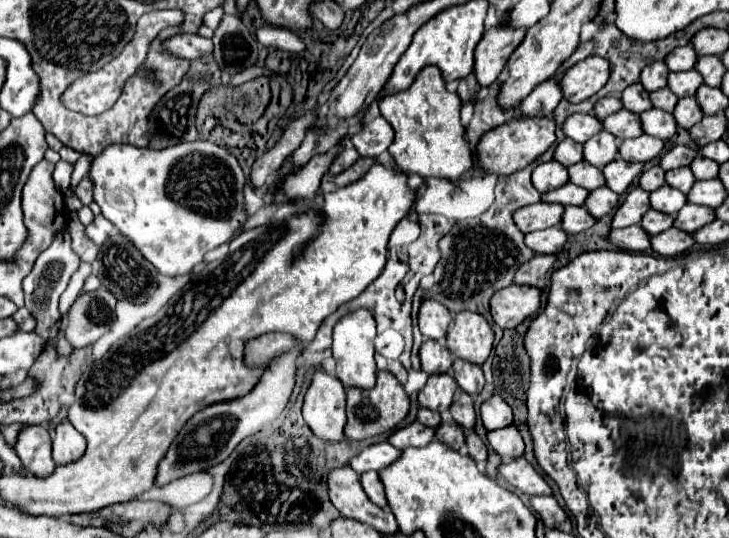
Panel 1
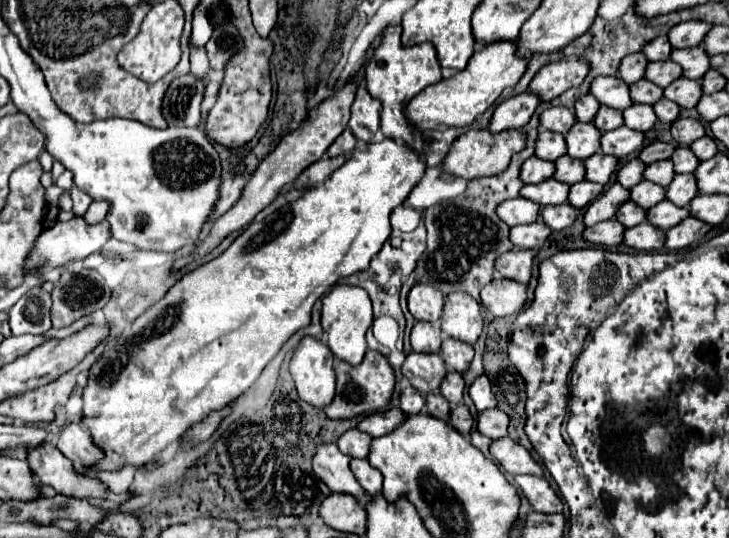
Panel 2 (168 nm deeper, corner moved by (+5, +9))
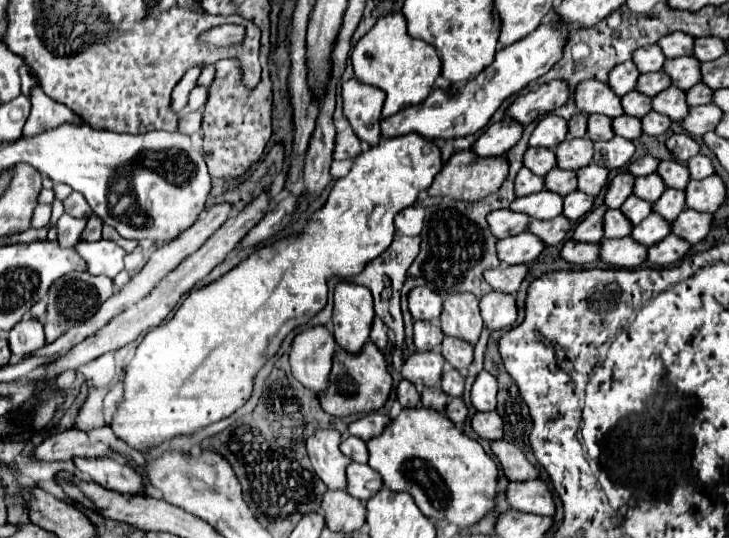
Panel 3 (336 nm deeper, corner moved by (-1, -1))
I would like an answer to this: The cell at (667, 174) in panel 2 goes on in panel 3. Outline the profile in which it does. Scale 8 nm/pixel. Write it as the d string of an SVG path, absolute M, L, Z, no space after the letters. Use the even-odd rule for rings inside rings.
M657 174L641 176L633 184L633 194L637 194L637 198L647 202L655 202L663 194L663 190L665 190L665 184Z

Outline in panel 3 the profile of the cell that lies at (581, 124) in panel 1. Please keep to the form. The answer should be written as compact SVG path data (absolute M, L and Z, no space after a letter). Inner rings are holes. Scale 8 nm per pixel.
M547 114L537 122L529 138L529 146L543 146L555 150L565 138L567 138L567 122L555 114Z

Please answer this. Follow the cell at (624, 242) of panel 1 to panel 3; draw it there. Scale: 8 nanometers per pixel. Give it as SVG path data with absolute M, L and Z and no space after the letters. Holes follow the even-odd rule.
M567 240L559 250L559 256L569 264L585 266L597 260L597 250L599 250L599 244L581 244L575 240Z

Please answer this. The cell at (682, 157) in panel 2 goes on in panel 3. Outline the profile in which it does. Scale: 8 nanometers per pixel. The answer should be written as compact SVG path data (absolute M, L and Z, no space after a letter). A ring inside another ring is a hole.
M663 160L663 162L659 162L655 172L661 176L661 180L663 180L663 184L667 188L685 190L685 186L689 182L689 172L685 170L685 164L675 162L675 160Z

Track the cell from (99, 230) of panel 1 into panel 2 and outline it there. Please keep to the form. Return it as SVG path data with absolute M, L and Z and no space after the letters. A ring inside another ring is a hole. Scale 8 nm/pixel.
M81 216L79 218L73 218L69 222L59 222L55 224L53 228L49 230L43 230L43 234L39 236L39 240L35 242L35 248L31 252L31 256L27 258L27 264L25 264L25 272L27 270L33 270L35 266L41 268L41 264L51 264L51 266L63 266L71 260L83 260L85 256L93 254L93 252L99 252L105 242L111 238L111 228L107 224L107 220L99 222L99 224L87 224ZM55 262L61 262L61 264L55 264Z

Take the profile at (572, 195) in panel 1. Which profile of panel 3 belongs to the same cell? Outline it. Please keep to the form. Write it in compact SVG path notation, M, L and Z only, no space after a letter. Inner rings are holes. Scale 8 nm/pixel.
M547 190L529 194L523 198L515 198L509 204L509 208L513 212L521 212L521 214L527 214L529 218L537 218L537 220L549 220L549 218L559 216L561 206L563 206L563 198L557 194L549 194Z

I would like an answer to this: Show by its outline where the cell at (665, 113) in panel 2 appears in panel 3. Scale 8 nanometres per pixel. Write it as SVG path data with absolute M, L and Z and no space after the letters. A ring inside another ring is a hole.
M655 110L647 112L643 118L641 118L641 130L643 134L649 134L649 136L661 136L667 132L667 128L671 126L671 120L657 114Z

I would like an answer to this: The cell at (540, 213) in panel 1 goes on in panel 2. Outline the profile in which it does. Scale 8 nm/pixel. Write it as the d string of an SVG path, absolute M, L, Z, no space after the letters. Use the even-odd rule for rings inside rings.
M513 198L513 200L505 200L503 204L499 204L497 214L499 218L505 220L505 224L509 226L517 226L517 224L533 224L539 220L539 210L541 206L527 200L527 198Z

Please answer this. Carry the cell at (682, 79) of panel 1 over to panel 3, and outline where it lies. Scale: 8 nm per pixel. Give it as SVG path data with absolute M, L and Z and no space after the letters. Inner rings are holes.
M663 70L651 72L651 74L641 74L637 78L637 90L645 96L651 96L651 98L653 98L653 94L657 94L657 92L669 88L669 86L671 86L669 76L663 74Z

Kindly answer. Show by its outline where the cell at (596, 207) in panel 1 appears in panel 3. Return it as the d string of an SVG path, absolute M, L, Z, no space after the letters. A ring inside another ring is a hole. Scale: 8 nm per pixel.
M575 190L573 194L567 194L563 198L563 216L569 218L571 222L583 218L593 206L593 198L589 194L581 194L579 190Z

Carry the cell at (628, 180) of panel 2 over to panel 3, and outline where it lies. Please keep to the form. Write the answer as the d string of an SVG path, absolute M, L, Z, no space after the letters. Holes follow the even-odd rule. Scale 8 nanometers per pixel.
M621 170L607 186L607 192L605 192L605 206L607 208L619 208L627 196L631 196L631 190L633 190L633 176L625 170Z

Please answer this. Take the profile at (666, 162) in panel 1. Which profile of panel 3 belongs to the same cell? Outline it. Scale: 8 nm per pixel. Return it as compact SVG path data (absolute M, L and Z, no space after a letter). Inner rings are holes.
M643 156L643 158L635 160L635 162L631 162L631 164L627 166L627 170L629 170L629 174L633 174L633 176L647 176L647 174L653 174L653 170L657 168L657 162L659 162L659 160L655 160L653 156Z

